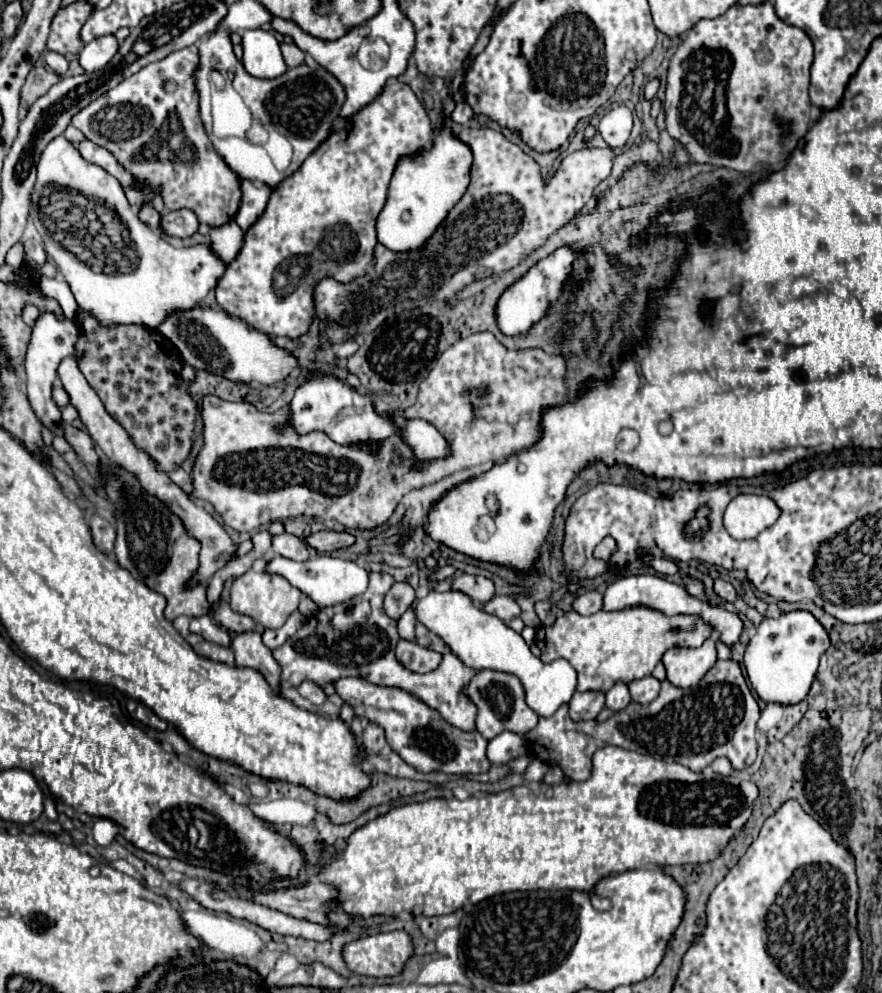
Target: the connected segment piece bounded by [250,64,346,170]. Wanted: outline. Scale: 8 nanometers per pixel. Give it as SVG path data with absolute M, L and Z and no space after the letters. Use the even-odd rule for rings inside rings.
M296 66L290 68L288 72L284 72L284 76L274 78L274 80L262 80L262 88L258 90L258 96L254 96L254 106L250 106L252 118L260 120L260 124L270 124L272 128L278 128L278 132L282 136L288 136L288 140L292 140L292 148L294 148L294 156L292 156L292 170L300 168L300 164L328 138L328 132L332 128L332 122L340 116L340 108L346 100L346 92L344 86L336 80L336 76L332 76L328 70L318 68L318 66ZM270 112L278 112L278 126L274 126Z

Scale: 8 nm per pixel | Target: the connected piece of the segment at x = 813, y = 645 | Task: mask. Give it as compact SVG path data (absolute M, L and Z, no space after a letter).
M792 610L780 618L764 618L746 646L744 668L748 680L764 702L798 704L806 698L818 670L818 660L828 646L830 638L824 626L806 610Z

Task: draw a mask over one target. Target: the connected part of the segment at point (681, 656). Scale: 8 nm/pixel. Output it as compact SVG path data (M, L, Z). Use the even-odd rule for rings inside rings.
M708 638L700 648L672 648L662 658L668 680L678 688L698 684L716 664L716 642Z

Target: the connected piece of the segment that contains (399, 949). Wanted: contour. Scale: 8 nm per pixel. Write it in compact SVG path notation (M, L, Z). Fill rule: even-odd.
M404 930L364 936L342 946L346 968L364 976L396 976L412 956L412 940Z

